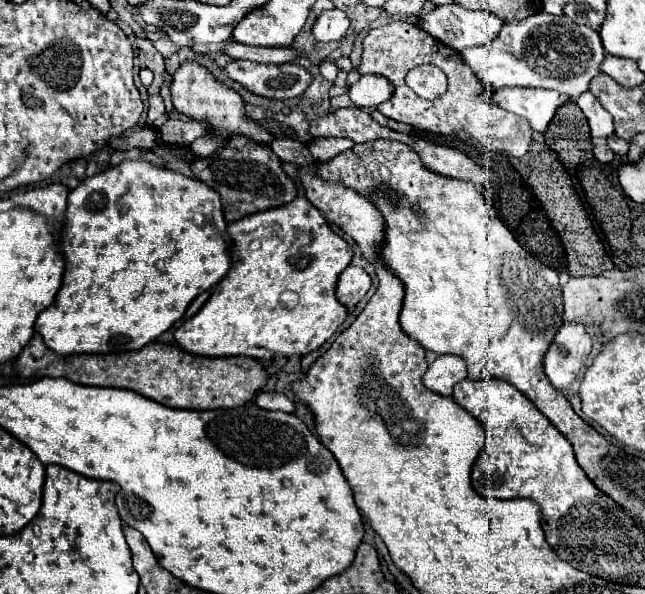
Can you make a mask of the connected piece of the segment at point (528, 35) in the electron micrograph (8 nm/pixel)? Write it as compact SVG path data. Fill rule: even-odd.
M546 12L504 24L496 40L480 48L466 48L460 54L488 91L502 86L534 86L564 92L572 96L572 100L588 90L590 80L600 74L600 66L606 58L596 30L580 26L564 14L552 16Z

